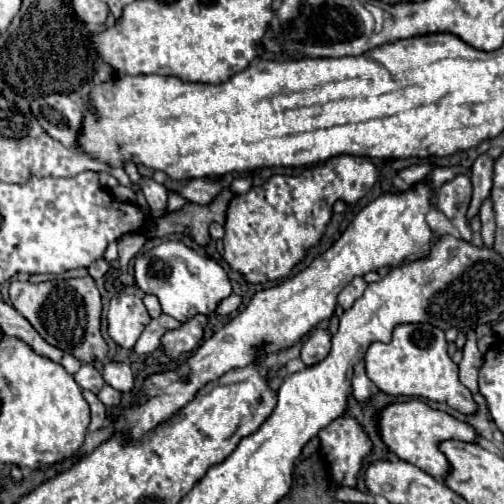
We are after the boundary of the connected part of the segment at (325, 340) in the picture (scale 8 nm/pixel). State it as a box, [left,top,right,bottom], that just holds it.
[301,328,331,366]

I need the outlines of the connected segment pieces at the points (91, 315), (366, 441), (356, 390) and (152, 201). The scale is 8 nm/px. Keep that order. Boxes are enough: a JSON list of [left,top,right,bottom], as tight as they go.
[[9,276,107,364],[319,416,373,488],[351,362,377,404],[125,164,167,218]]

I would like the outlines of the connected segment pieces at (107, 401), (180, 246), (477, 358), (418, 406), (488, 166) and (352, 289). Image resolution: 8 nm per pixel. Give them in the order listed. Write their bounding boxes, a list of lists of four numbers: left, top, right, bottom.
[[97,386,121,406],[135,240,231,322],[459,332,483,394],[381,400,477,478],[467,154,495,220],[337,278,367,308]]

